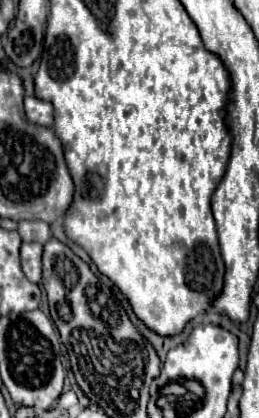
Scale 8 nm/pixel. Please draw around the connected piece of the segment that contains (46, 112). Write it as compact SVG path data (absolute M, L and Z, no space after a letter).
M26 96L24 98L24 110L26 110L26 118L32 124L52 126L52 122L54 122L54 110L52 110L50 102L40 102L34 96Z

